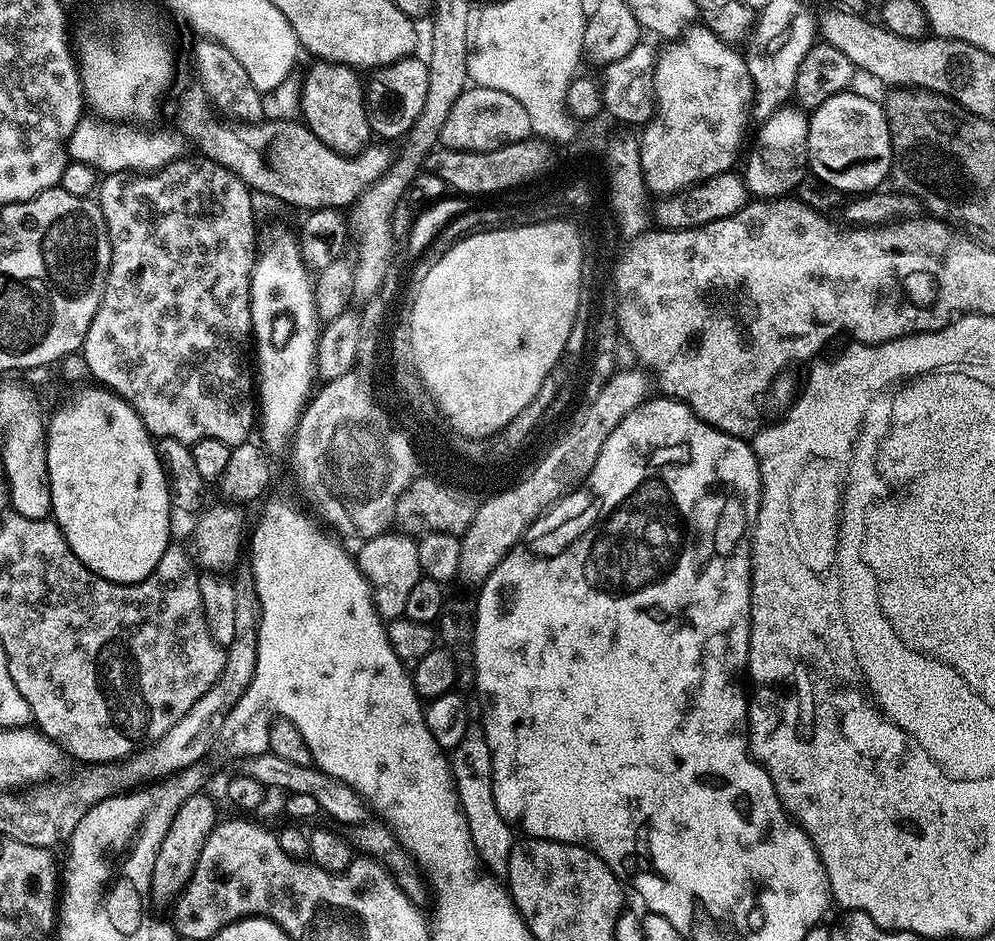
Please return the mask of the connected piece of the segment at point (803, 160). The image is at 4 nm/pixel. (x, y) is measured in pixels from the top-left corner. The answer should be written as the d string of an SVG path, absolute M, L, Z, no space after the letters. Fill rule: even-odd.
M785 106L767 117L765 124L768 125L760 132L760 145L749 154L742 175L749 193L769 202L795 193L796 187L809 175L808 116L799 107Z

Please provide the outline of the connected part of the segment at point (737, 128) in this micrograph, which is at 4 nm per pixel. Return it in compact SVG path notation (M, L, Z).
M689 31L679 42L669 43L665 47L668 49L659 53L656 62L656 110L652 119L643 125L641 132L644 133L638 136L645 186L649 193L657 192L660 196L683 193L729 171L740 152L740 143L748 128L748 116L752 112L754 89L747 59L741 53L739 56L733 45L724 43L713 32L695 31Z

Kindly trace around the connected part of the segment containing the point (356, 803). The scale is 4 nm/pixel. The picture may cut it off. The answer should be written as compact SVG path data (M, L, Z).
M267 750L256 756L243 757L239 764L239 775L254 778L254 782L262 782L265 789L281 788L284 794L293 792L310 794L310 798L314 798L314 802L318 802L320 812L323 815L333 816L340 824L359 826L369 819L370 809L364 803L364 797L357 794L350 786L346 786L346 782L342 782L333 776L327 776L325 772L314 766L310 768L294 766L294 762L285 762L282 758L278 758L278 754Z

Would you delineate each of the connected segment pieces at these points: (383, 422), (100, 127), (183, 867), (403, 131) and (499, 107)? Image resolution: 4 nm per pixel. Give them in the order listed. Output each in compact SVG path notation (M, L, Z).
M348 373L342 374L342 378L319 385L296 428L291 452L292 468L296 471L296 480L304 487L305 494L312 499L321 516L333 524L330 526L341 537L353 536L356 542L381 536L393 527L400 499L415 482L422 468L422 460L413 456L408 440L404 440L404 436L400 436L400 432L396 432L396 428L388 424L388 416L384 416L384 412L380 412L380 408L372 404L372 396L368 396L368 392L360 388L360 380Z
M97 114L85 115L68 135L66 152L75 163L77 160L80 164L89 164L100 174L155 174L185 155L186 140L179 132L163 132L160 128L151 132L132 123L136 122L109 119Z
M197 794L186 798L186 802L182 802L182 806L178 806L178 814L174 814L174 822L170 822L170 830L166 830L166 838L162 838L158 858L154 858L150 893L153 901L156 899L172 902L180 895L180 891L188 884L188 879L193 874L198 854L202 850L206 838L210 838L217 823L216 804L208 796Z
M415 55L405 56L403 60L388 64L384 68L375 69L369 75L372 77L367 77L364 105L368 111L368 121L372 131L381 141L392 142L388 140L396 140L399 136L407 137L412 131L414 122L422 114L422 110L426 106L426 86L430 86L428 66L423 59L416 59Z
M468 86L458 102L450 106L450 114L446 114L440 144L463 152L489 152L507 144L517 144L532 135L530 117L517 99L502 93L501 90Z

